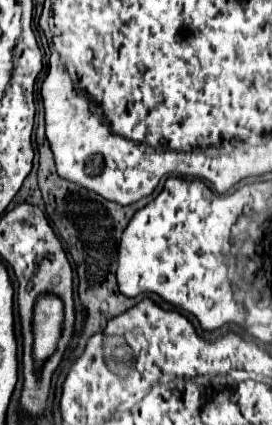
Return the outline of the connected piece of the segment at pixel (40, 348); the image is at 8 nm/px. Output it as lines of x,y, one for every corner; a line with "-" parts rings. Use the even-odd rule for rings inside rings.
52,295
38,299
34,311
34,359
38,365
54,351
62,331
62,301

